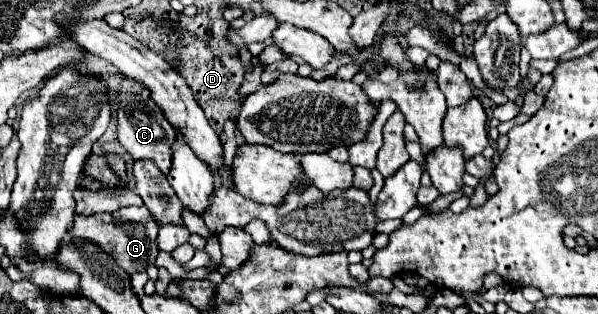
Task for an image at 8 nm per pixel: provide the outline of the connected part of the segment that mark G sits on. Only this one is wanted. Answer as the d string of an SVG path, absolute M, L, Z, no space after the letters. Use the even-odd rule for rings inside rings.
M136 206L118 208L116 212L110 212L110 214L90 214L90 216L74 214L70 234L74 238L92 240L94 244L100 244L100 248L104 248L104 252L108 252L120 264L120 268L128 272L128 276L136 272L146 272L148 266L154 266L156 256L160 252L156 248L158 224L152 220L152 214L144 206L142 208L136 208Z

